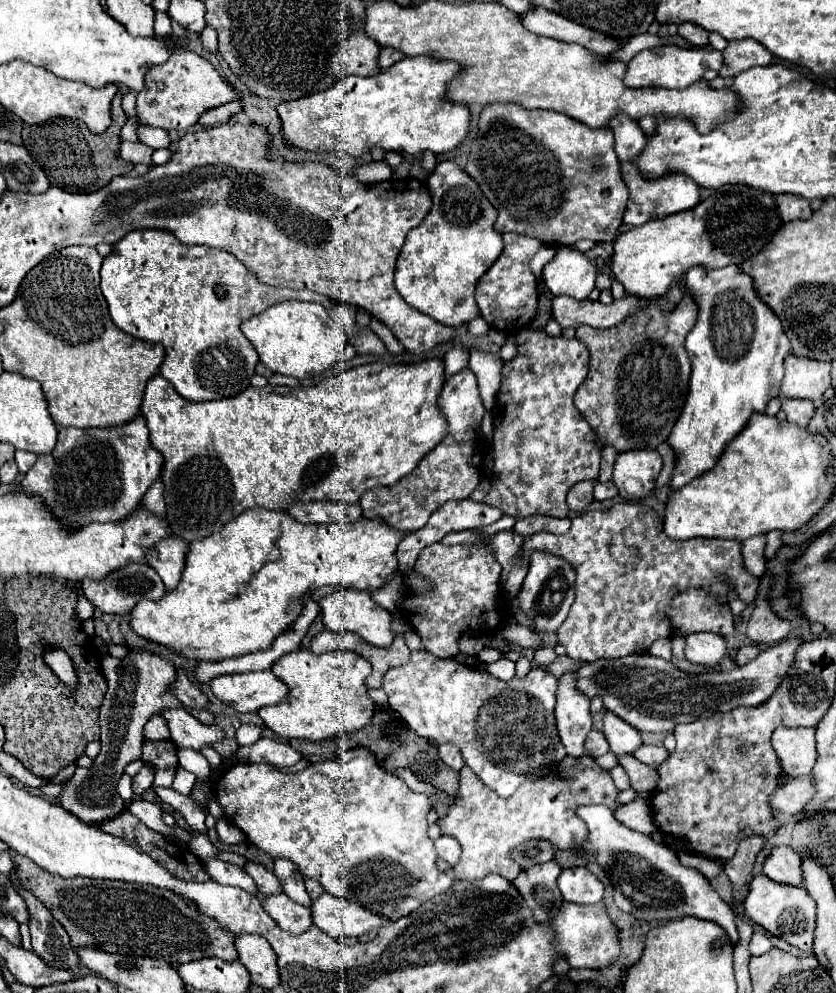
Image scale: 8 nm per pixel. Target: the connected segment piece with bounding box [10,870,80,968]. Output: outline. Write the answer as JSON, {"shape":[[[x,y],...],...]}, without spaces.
{"shape":[[[14,870],[10,872],[10,880],[28,906],[28,914],[30,914],[28,926],[30,926],[30,934],[32,934],[34,952],[42,960],[46,960],[50,966],[76,968],[80,964],[80,958],[72,950],[64,926],[52,916],[52,912],[46,908],[46,904],[42,904],[42,900],[38,900],[30,890],[26,890],[22,884],[18,884],[20,880],[16,878]]]}

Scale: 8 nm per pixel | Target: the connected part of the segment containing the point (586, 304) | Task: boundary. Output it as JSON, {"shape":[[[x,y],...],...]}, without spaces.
{"shape":[[[554,296],[552,300],[552,318],[562,326],[580,326],[588,324],[592,328],[610,328],[636,308],[646,306],[650,300],[636,300],[632,296],[624,296],[622,300],[614,300],[612,304],[604,306],[598,300],[574,300],[570,296]]]}

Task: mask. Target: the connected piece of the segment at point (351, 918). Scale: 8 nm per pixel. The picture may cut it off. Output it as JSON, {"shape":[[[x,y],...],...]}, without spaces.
{"shape":[[[326,892],[312,904],[310,910],[314,916],[314,924],[336,940],[344,936],[358,938],[372,930],[390,926],[392,922],[368,908],[362,908],[360,904],[348,902]]]}

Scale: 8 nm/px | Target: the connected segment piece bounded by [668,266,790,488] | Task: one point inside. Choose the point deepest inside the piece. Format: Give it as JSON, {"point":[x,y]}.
{"point":[736,349]}

